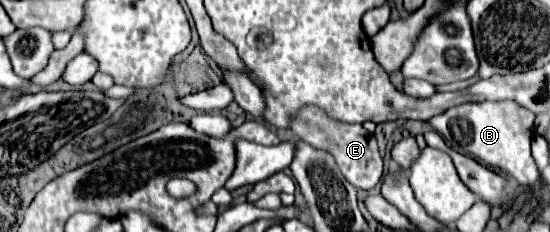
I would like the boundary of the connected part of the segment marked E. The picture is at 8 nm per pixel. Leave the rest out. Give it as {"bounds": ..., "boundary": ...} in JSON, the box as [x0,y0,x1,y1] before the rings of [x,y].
{"bounds":[291,106,383,190],"boundary":[[[305,106],[299,110],[299,114],[293,118],[291,130],[307,144],[321,148],[321,150],[329,150],[335,156],[335,162],[339,166],[339,170],[343,172],[343,176],[355,186],[355,188],[363,188],[363,190],[371,190],[383,176],[383,158],[379,156],[377,150],[377,140],[373,134],[369,134],[363,126],[359,124],[343,124],[337,120],[327,118],[319,108],[313,106]]]}

